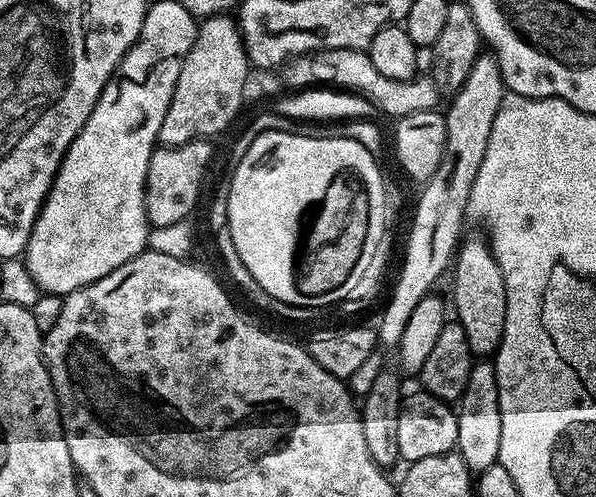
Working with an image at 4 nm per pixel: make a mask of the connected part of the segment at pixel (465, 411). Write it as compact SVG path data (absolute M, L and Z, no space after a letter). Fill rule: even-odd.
M481 358L474 363L471 374L467 378L467 390L463 390L460 400L456 401L457 413L457 451L467 462L470 473L479 474L487 470L487 466L499 461L499 442L503 438L503 418L499 406L499 382L497 381L497 366L492 359Z

